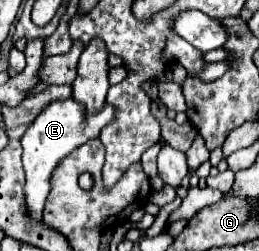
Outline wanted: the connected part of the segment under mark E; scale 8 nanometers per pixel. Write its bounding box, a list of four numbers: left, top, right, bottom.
[22,99,114,219]

